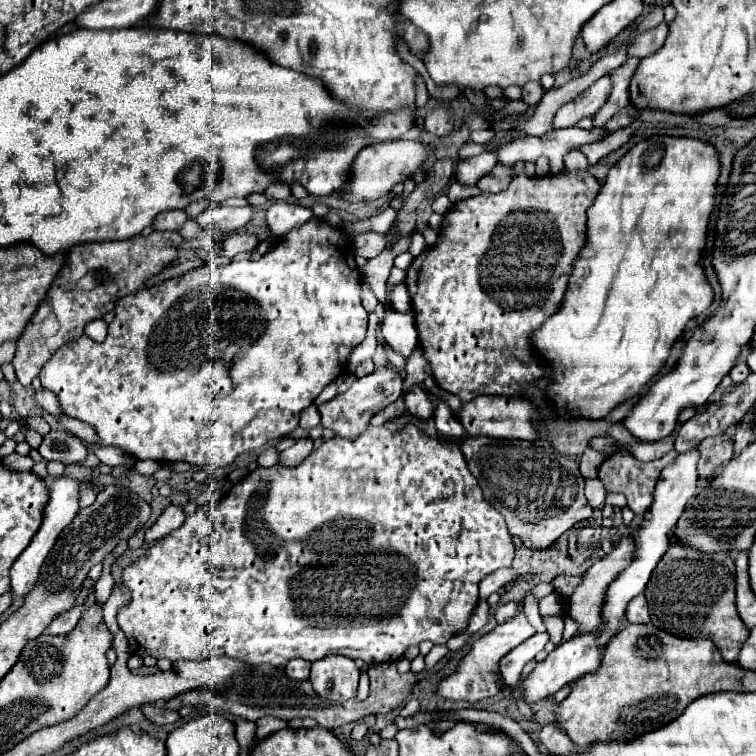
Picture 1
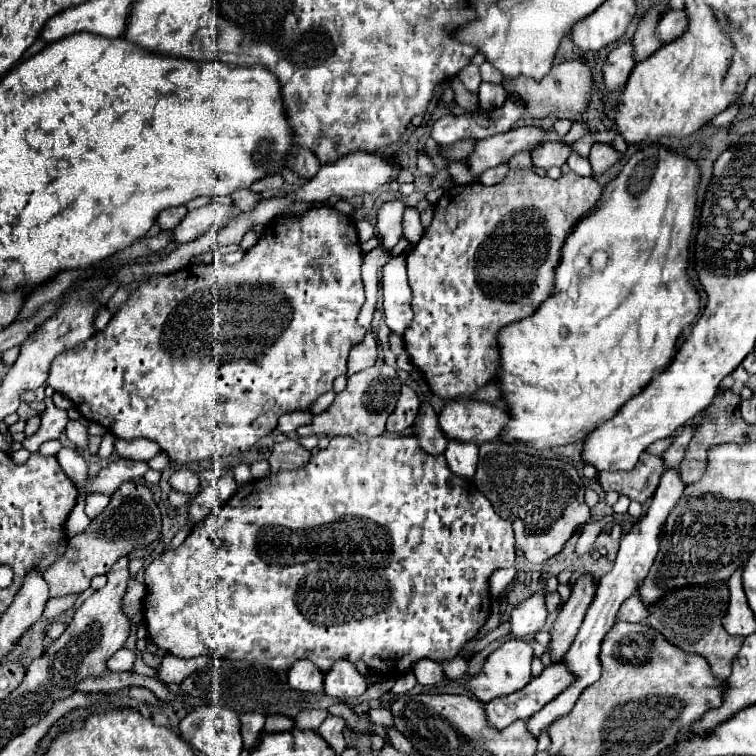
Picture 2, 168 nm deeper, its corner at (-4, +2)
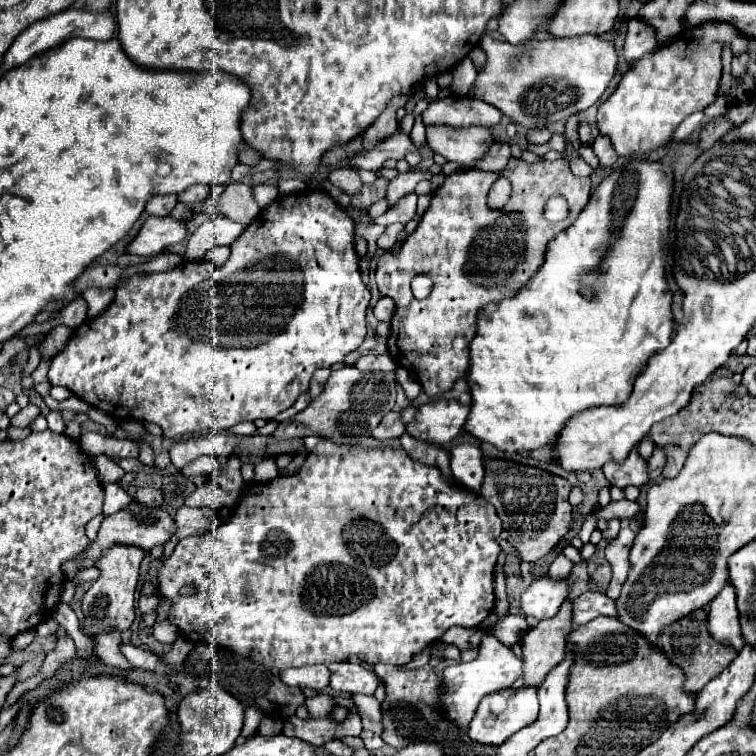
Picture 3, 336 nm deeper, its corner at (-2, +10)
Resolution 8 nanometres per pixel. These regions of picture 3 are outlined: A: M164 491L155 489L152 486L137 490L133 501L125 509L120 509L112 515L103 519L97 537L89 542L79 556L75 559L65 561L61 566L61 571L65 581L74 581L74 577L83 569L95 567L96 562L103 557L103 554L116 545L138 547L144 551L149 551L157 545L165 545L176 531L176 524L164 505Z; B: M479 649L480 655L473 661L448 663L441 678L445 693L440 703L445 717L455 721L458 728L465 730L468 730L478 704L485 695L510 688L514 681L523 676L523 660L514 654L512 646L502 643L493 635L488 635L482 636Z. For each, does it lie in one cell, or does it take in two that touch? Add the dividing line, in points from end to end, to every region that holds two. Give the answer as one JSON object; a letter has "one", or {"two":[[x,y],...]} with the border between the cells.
{"A":{"two":[[133,500],[137,500],[150,507],[162,507]]},"B":"one"}

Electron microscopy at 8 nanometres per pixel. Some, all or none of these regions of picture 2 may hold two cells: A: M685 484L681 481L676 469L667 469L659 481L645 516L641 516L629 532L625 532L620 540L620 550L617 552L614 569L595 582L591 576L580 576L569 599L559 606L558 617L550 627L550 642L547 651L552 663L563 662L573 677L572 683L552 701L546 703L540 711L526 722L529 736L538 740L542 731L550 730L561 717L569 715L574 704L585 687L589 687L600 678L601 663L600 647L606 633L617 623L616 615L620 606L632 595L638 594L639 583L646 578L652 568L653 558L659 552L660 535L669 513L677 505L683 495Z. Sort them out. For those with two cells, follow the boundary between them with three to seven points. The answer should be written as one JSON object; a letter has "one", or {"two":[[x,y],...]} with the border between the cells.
{"A":{"two":[[597,582],[593,598],[589,602],[575,637],[562,655],[563,661]]}}

